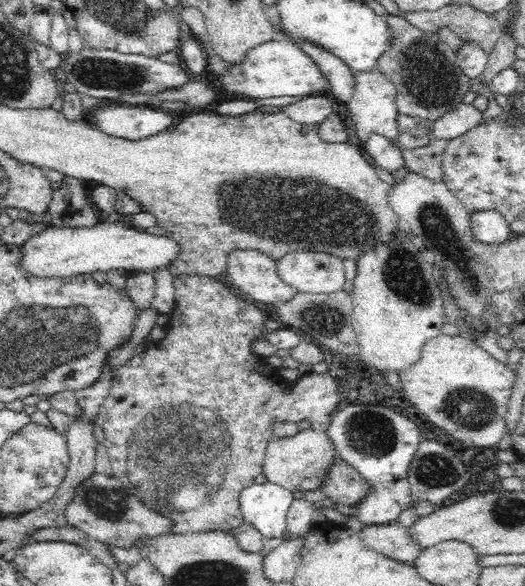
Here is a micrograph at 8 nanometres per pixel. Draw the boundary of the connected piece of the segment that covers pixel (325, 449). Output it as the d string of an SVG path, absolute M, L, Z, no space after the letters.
M312 427L299 431L290 437L274 437L263 459L263 475L268 482L281 485L284 489L294 491L312 491L319 489L328 468L337 457L334 442L326 431L314 430Z

